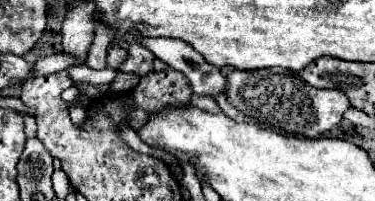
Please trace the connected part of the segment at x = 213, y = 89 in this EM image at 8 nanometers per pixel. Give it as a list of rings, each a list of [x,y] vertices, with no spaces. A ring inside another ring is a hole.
[[[147,37],[141,44],[150,49],[166,65],[182,71],[192,85],[192,91],[198,95],[216,97],[224,89],[224,77],[216,67],[210,67],[194,47],[182,43],[181,39],[168,37]]]

